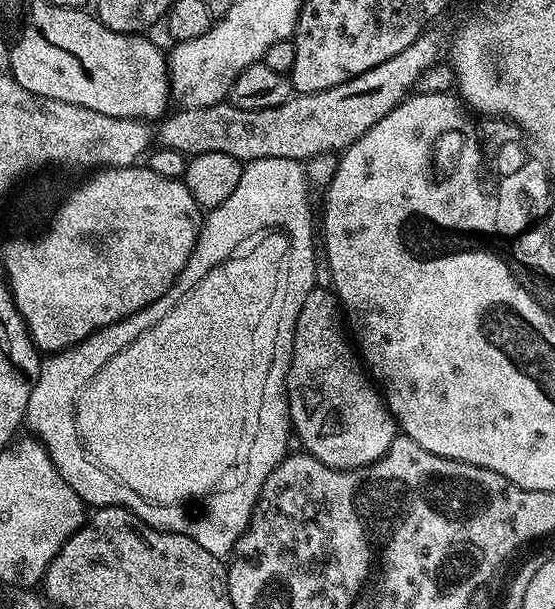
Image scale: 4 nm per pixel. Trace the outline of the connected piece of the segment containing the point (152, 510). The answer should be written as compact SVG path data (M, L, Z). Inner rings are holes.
M268 158L267 160L244 163L239 176L239 185L235 187L235 192L231 192L231 196L227 196L227 200L223 200L223 204L219 204L219 208L208 211L204 215L201 231L195 240L195 248L191 252L187 264L183 264L183 272L179 272L179 276L175 276L171 288L167 288L167 292L163 292L163 296L159 296L159 300L151 300L151 304L147 304L147 308L139 308L139 312L131 312L131 316L127 316L123 320L115 320L111 324L107 324L107 328L99 328L91 336L87 336L71 348L67 348L59 354L50 354L42 361L41 371L31 392L31 400L27 400L24 425L30 426L34 430L30 431L38 442L45 445L45 451L51 456L59 476L63 476L63 480L67 480L67 484L71 484L71 488L75 488L75 492L84 500L86 507L122 506L123 509L139 516L139 520L143 520L151 528L187 536L191 540L195 540L195 544L207 548L207 552L211 552L211 556L222 560L228 559L236 551L237 541L241 539L243 531L249 527L249 521L253 515L255 504L259 500L259 492L263 488L263 484L267 484L267 478L271 476L271 472L275 472L275 468L279 468L279 464L291 450L289 438L291 442L293 421L289 415L287 376L289 375L295 328L297 327L297 318L291 308L285 310L285 318L281 321L281 333L280 337L277 338L276 361L273 361L272 373L269 374L268 382L263 383L263 404L259 406L259 428L255 432L255 440L251 444L251 456L247 456L247 472L243 476L243 480L239 484L235 484L235 488L206 494L196 504L160 506L157 502L148 502L143 496L139 496L139 492L131 492L131 488L127 488L127 484L115 480L115 476L111 476L98 462L94 462L89 457L85 448L79 448L81 437L77 431L77 398L83 387L97 375L99 368L103 368L103 364L107 364L107 360L111 360L111 356L119 356L119 352L123 352L123 348L127 348L127 344L135 344L135 340L139 340L139 336L143 336L143 332L147 332L147 328L160 326L163 316L167 316L167 312L171 312L171 308L175 308L175 304L179 304L179 300L183 300L183 296L187 296L187 292L191 292L191 288L195 288L195 284L199 284L199 280L203 280L203 276L207 276L207 272L211 272L211 268L215 268L234 257L244 247L241 245L252 234L258 233L257 235L260 235L269 225L278 231L288 228L290 234L293 234L292 267L295 268L293 278L297 278L297 274L295 274L297 268L303 268L303 272L307 272L305 268L319 268L319 238L318 235L317 238L313 235L313 206L309 203L309 186L305 183L305 170L301 166L304 165L296 158Z

